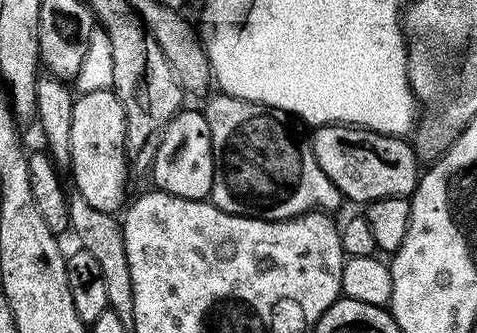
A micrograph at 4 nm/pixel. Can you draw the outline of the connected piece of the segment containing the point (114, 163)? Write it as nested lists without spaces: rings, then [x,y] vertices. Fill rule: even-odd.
[[[113,90],[79,94],[72,109],[72,145],[69,166],[74,167],[73,186],[93,209],[117,212],[126,195],[126,114],[112,113]]]

